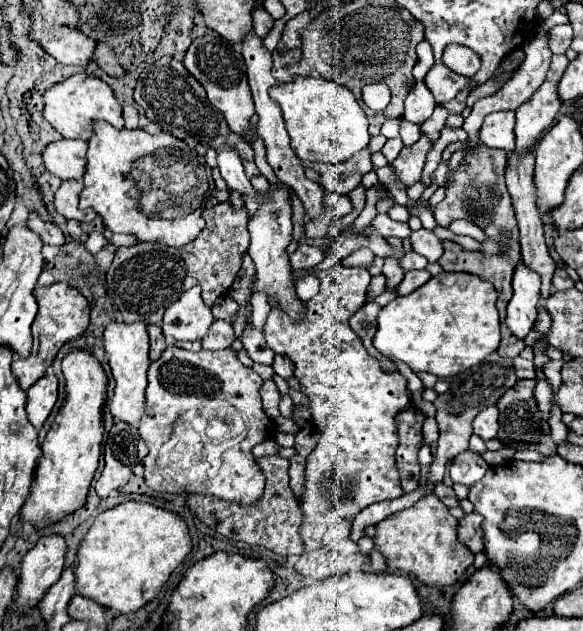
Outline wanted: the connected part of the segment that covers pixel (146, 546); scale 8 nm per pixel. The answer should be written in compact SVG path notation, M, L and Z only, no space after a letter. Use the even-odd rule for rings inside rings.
M123 502L101 512L81 540L75 560L75 588L101 606L115 608L121 614L135 612L159 594L191 548L193 540L183 516L149 502Z

